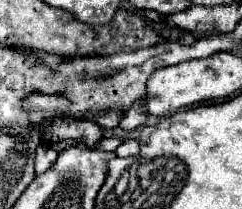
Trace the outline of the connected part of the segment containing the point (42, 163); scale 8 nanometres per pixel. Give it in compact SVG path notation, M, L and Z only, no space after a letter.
M41 144L41 146L37 148L37 156L35 156L35 172L41 174L41 172L49 170L51 164L55 162L55 158L57 158L57 152L55 152L51 146Z

